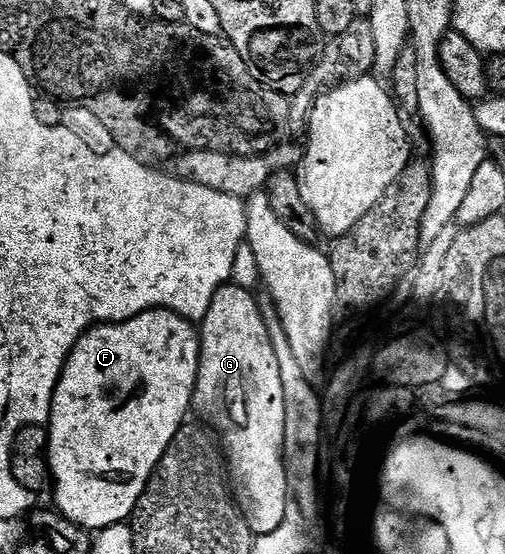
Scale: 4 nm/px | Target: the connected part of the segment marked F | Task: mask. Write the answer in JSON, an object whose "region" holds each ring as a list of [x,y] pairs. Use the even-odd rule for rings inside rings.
{"region":[[[150,308],[147,312],[133,316],[131,320],[121,320],[119,324],[98,324],[88,329],[74,343],[74,349],[70,352],[70,357],[66,359],[65,366],[62,367],[62,373],[54,391],[48,425],[48,459],[52,488],[54,484],[55,505],[53,504],[53,507],[67,520],[77,524],[79,528],[101,530],[129,521],[130,517],[134,515],[134,507],[140,494],[146,489],[150,475],[154,473],[155,466],[160,462],[160,458],[172,442],[172,438],[177,434],[179,428],[183,427],[184,421],[187,419],[187,417],[185,418],[186,411],[188,413],[191,411],[194,387],[198,377],[198,359],[201,353],[202,341],[199,329],[191,321],[167,308]]]}

